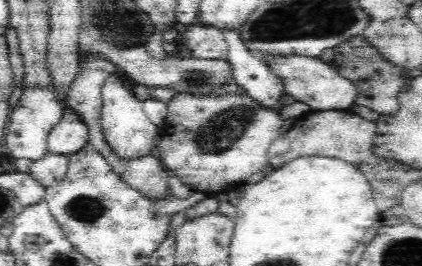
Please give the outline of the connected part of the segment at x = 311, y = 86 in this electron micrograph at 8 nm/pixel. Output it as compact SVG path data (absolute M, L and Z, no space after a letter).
M274 55L274 57L262 57L262 63L284 83L284 93L288 97L294 97L296 103L306 103L310 111L322 113L322 111L350 111L352 105L360 99L358 89L344 79L344 75L338 75L336 69L330 63L322 63L314 57L304 55Z

